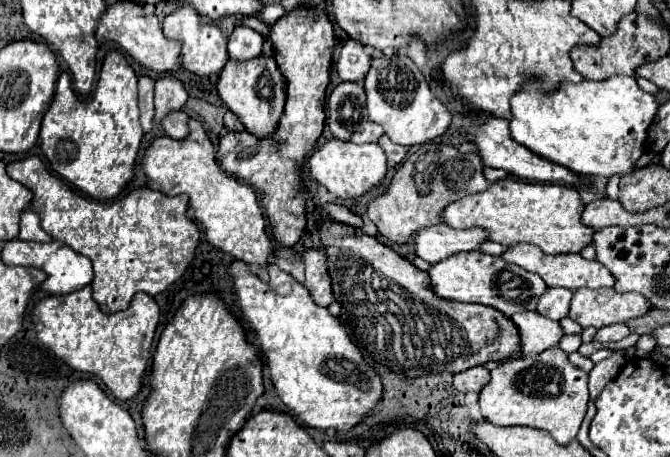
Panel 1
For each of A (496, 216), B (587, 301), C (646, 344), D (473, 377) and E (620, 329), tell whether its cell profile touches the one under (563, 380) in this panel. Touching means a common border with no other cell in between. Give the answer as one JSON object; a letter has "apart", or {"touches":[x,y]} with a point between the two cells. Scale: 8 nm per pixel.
{"A":"apart","B":"apart","C":"apart","D":{"touches":[486,384]},"E":"apart"}

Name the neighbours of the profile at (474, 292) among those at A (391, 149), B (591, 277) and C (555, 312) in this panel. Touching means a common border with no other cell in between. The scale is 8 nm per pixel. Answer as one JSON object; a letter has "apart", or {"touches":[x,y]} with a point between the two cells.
{"A":"apart","B":{"touches":[526,270]},"C":{"touches":[540,298]}}

